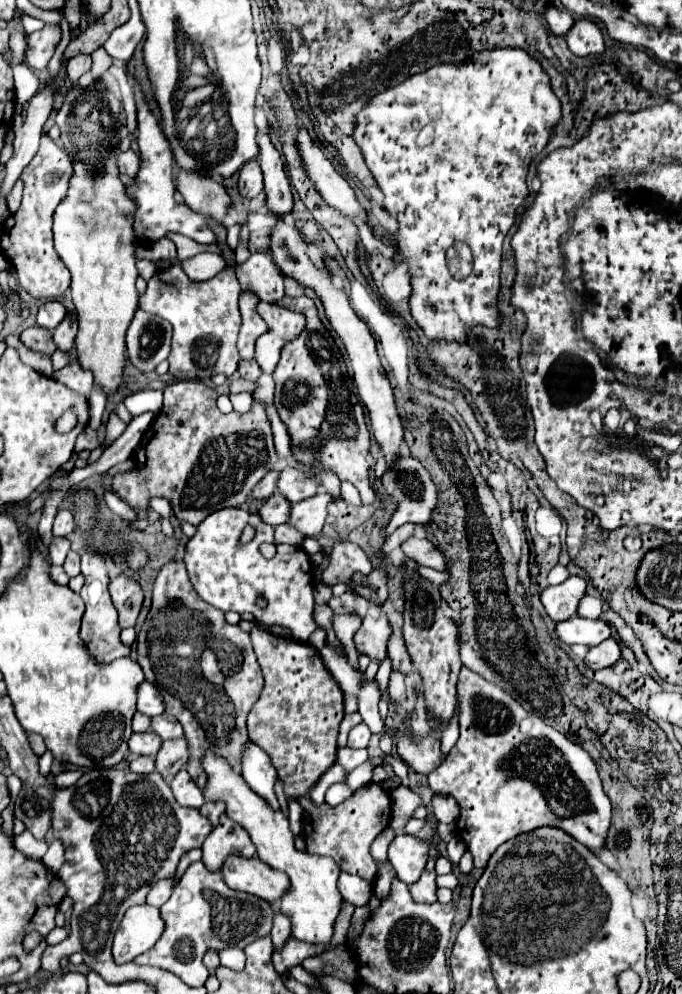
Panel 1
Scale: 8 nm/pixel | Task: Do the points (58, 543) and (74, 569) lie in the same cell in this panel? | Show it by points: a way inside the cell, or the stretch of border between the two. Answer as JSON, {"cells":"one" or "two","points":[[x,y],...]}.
{"cells":"two","points":[[63,566],[66,557],[68,556],[68,553],[71,550]]}

